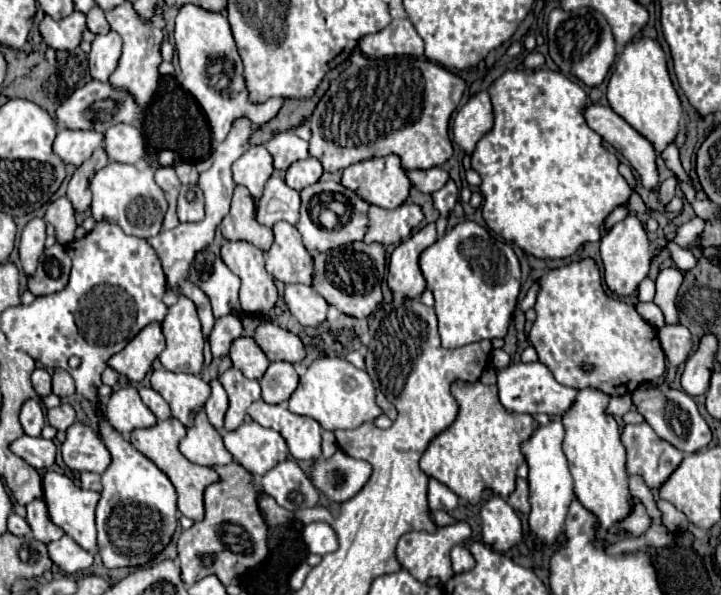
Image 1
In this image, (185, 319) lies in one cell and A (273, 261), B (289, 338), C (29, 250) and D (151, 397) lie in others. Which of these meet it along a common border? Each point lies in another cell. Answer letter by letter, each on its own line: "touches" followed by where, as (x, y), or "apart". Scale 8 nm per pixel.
A: apart
B: apart
C: apart
D: apart

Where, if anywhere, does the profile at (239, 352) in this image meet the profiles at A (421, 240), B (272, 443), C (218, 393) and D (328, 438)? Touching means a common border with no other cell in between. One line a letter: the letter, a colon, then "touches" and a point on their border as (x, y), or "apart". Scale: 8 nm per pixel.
A: apart
B: apart
C: apart
D: apart

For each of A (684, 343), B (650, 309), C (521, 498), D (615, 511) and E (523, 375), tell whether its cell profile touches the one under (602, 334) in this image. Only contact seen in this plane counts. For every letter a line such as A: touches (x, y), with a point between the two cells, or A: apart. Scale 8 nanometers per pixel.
A: touches (661, 345)
B: touches (643, 318)
C: apart
D: touches (595, 388)
E: touches (555, 377)

